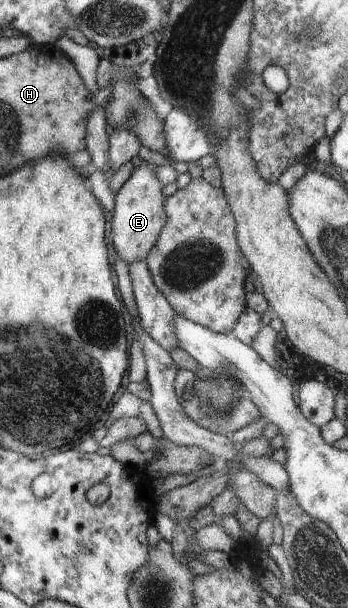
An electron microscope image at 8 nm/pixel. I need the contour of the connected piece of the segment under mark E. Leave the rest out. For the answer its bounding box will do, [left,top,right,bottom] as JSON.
[110,160,167,266]

